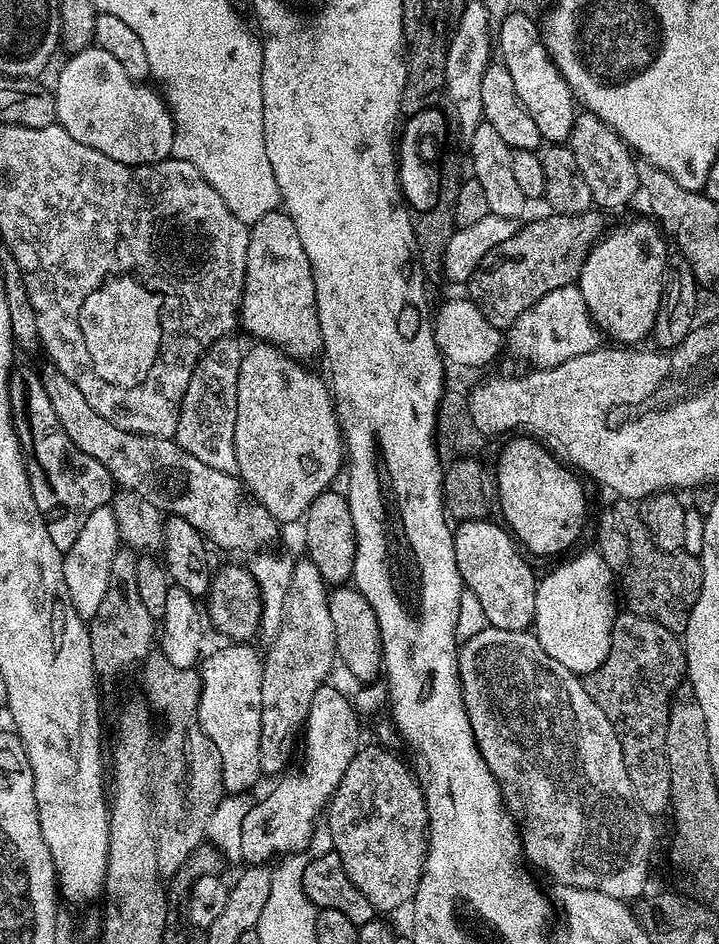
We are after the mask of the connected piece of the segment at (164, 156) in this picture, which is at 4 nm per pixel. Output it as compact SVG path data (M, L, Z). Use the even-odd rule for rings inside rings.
M89 46L86 49L82 49L76 55L69 55L66 60L68 61L65 62L64 69L61 70L56 84L54 80L54 91L56 93L56 119L60 127L65 128L70 134L70 138L75 138L77 142L82 142L82 146L90 146L94 150L106 154L106 158L114 158L114 162L122 162L123 164L156 164L158 161L167 160L172 156L172 143L174 142L176 125L173 124L172 113L169 112L167 103L159 91L151 92L147 88L147 83L132 80L127 76L122 63L114 58L114 54L107 53L106 50L97 46Z

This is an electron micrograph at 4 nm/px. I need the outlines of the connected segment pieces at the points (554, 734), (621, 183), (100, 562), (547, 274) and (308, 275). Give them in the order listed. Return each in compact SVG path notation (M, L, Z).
M489 626L478 634L474 634L474 638L463 641L459 645L458 655L460 657L460 688L464 691L464 705L466 714L470 718L472 733L486 766L498 782L500 793L504 795L504 803L508 805L508 811L512 813L513 819L519 825L527 863L545 868L554 879L561 880L559 883L564 886L610 894L625 902L632 902L644 896L646 892L644 887L648 884L648 866L653 863L651 852L658 844L656 829L652 826L652 819L640 809L640 804L636 800L636 792L628 777L628 767L624 761L618 734L614 726L610 726L610 718L606 718L606 714L598 710L598 702L590 698L587 683L566 666L562 666L561 662L555 661L546 654L546 650L539 644L539 638L528 630L515 632Z
M581 111L574 118L574 126L568 135L566 146L578 161L578 170L582 170L586 186L590 186L592 203L597 209L620 208L631 202L632 195L640 188L637 157L609 124L602 122L602 118L598 118L593 112Z
M109 505L98 507L86 518L86 523L79 531L78 538L70 550L63 553L63 577L70 594L71 604L79 617L87 622L98 612L99 603L106 592L106 582L109 581L110 564L120 547L120 532L117 530L117 520Z
M548 214L545 220L532 220L525 228L524 225L517 227L513 236L494 246L494 250L482 258L466 282L466 296L476 304L491 326L507 329L544 294L579 281L582 266L604 228L600 220L580 223L584 222L575 216Z
M283 210L266 214L257 224L251 225L246 250L244 292L240 300L238 316L242 321L242 328L244 324L245 330L253 332L257 341L273 344L275 348L297 362L308 362L315 352L317 355L323 349L310 258L306 258L306 250L302 250L302 238L298 238L298 230L294 222Z

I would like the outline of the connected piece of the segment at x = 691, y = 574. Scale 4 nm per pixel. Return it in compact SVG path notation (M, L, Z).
M623 498L617 499L614 504L614 511L619 527L629 540L629 560L627 567L623 569L624 575L624 594L622 590L622 600L626 603L627 611L634 613L635 616L641 616L647 620L658 622L658 626L666 626L666 630L683 634L688 629L690 614L698 602L698 594L702 590L702 566L699 559L691 556L689 552L683 550L679 552L667 552L657 546L652 541L651 534L646 530L646 526L640 517L639 507L633 501Z

